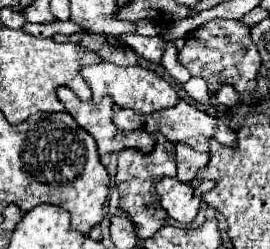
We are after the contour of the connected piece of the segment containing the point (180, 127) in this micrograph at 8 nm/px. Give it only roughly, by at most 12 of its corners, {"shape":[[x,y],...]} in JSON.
{"shape":[[180,100],[140,118],[114,110],[124,132],[160,134],[172,144],[210,150],[210,138],[236,146],[236,132]]}

